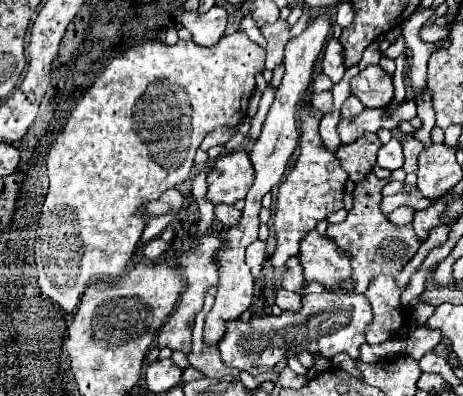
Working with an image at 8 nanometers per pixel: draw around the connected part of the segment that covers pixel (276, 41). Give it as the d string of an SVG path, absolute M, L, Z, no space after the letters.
M279 20L275 24L263 26L261 32L267 38L265 68L275 68L277 64L283 62L283 50L285 50L285 44L289 40L289 26L285 20Z

